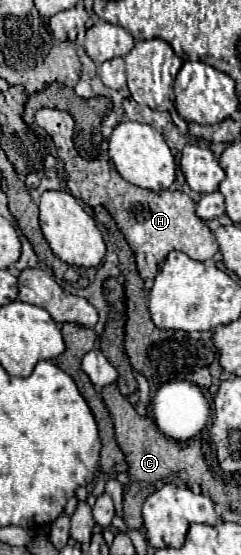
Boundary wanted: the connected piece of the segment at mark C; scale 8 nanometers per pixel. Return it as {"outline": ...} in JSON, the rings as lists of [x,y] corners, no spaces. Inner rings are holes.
{"outline":[[[116,383],[106,385],[102,389],[102,399],[104,405],[110,411],[110,417],[114,421],[114,433],[116,433],[116,441],[122,449],[122,453],[126,455],[128,461],[128,475],[130,475],[130,483],[124,489],[124,521],[128,527],[132,529],[140,529],[142,527],[142,505],[146,501],[148,495],[152,495],[156,489],[160,489],[166,483],[172,483],[174,475],[178,473],[178,469],[186,467],[186,471],[190,473],[190,483],[188,487],[196,493],[204,491],[206,485],[206,477],[208,477],[208,469],[204,465],[204,457],[202,457],[202,449],[200,449],[200,441],[192,439],[186,443],[174,441],[166,435],[160,433],[160,429],[156,427],[156,423],[148,417],[140,417],[134,407],[130,405],[130,401],[118,391]]]}

